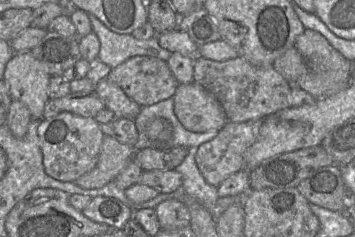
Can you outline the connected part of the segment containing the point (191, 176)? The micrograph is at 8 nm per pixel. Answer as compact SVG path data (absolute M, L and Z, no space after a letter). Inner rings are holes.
M189 148L187 155L175 170L182 175L181 189L187 197L191 197L208 209L215 206L219 194L216 187L205 181L197 167L195 155L196 148Z

